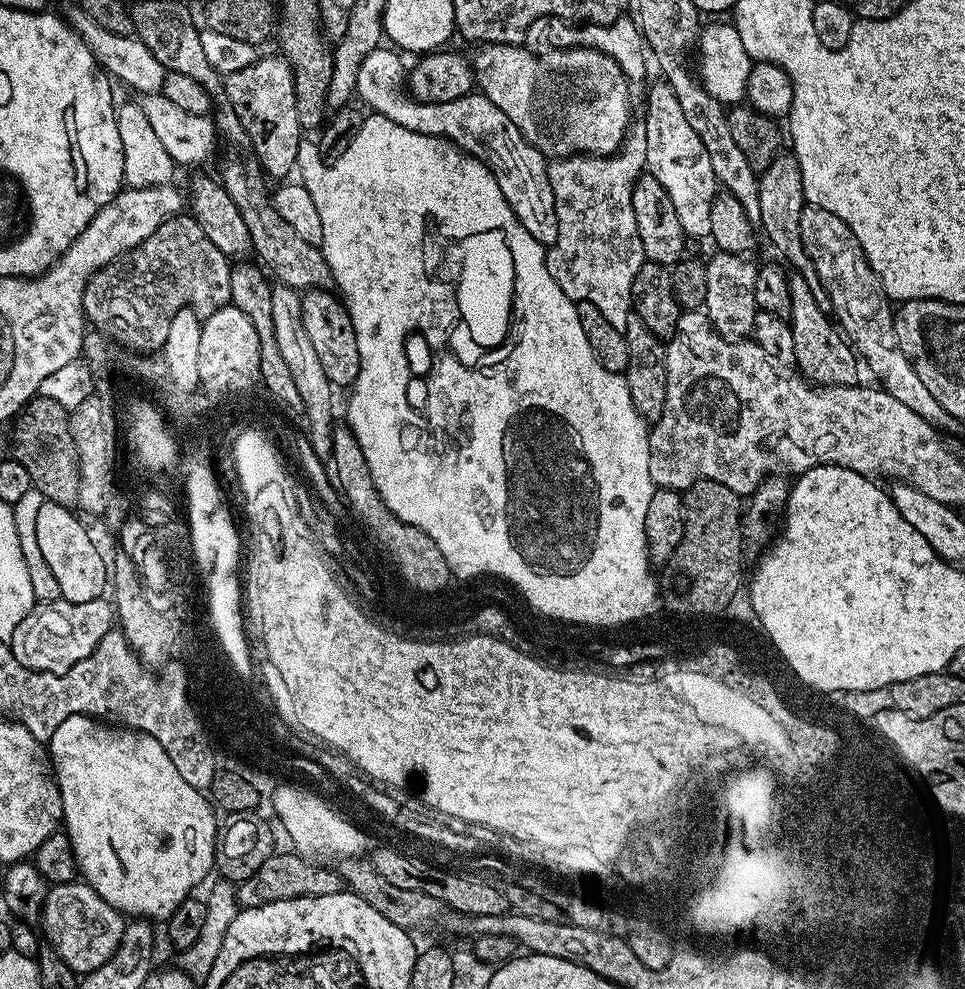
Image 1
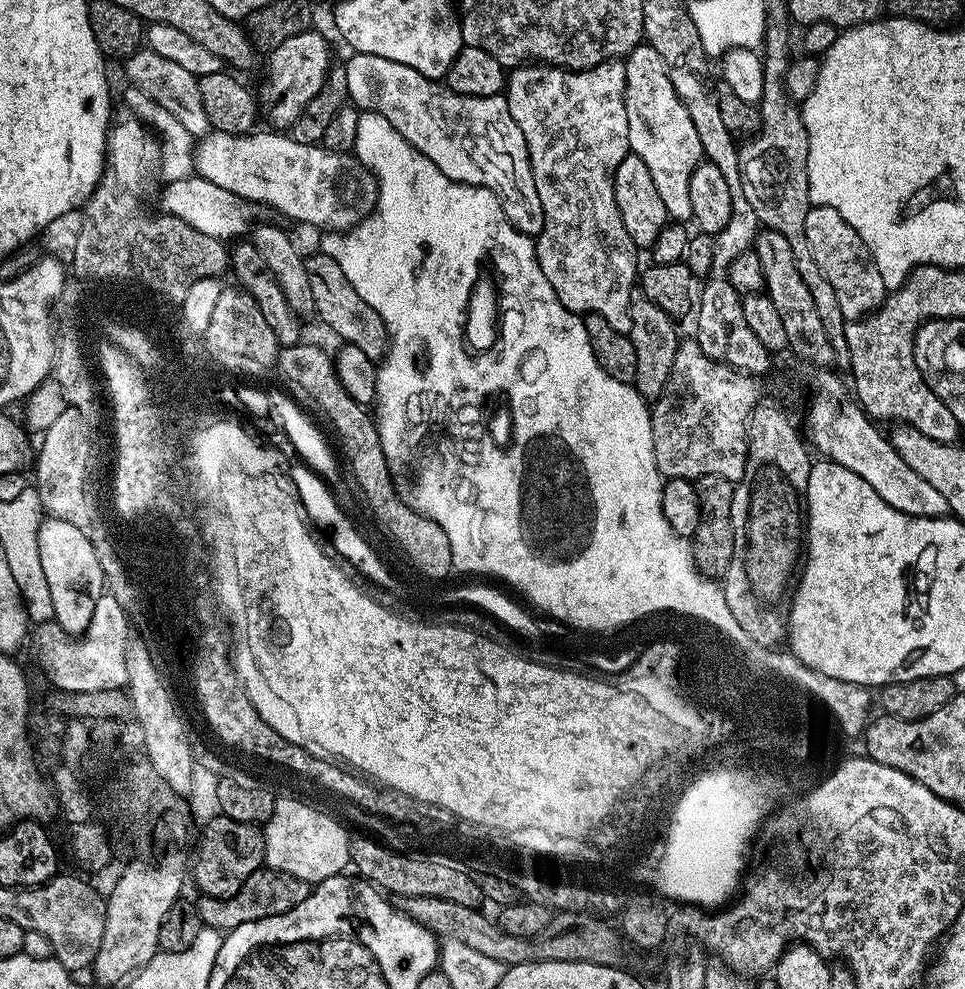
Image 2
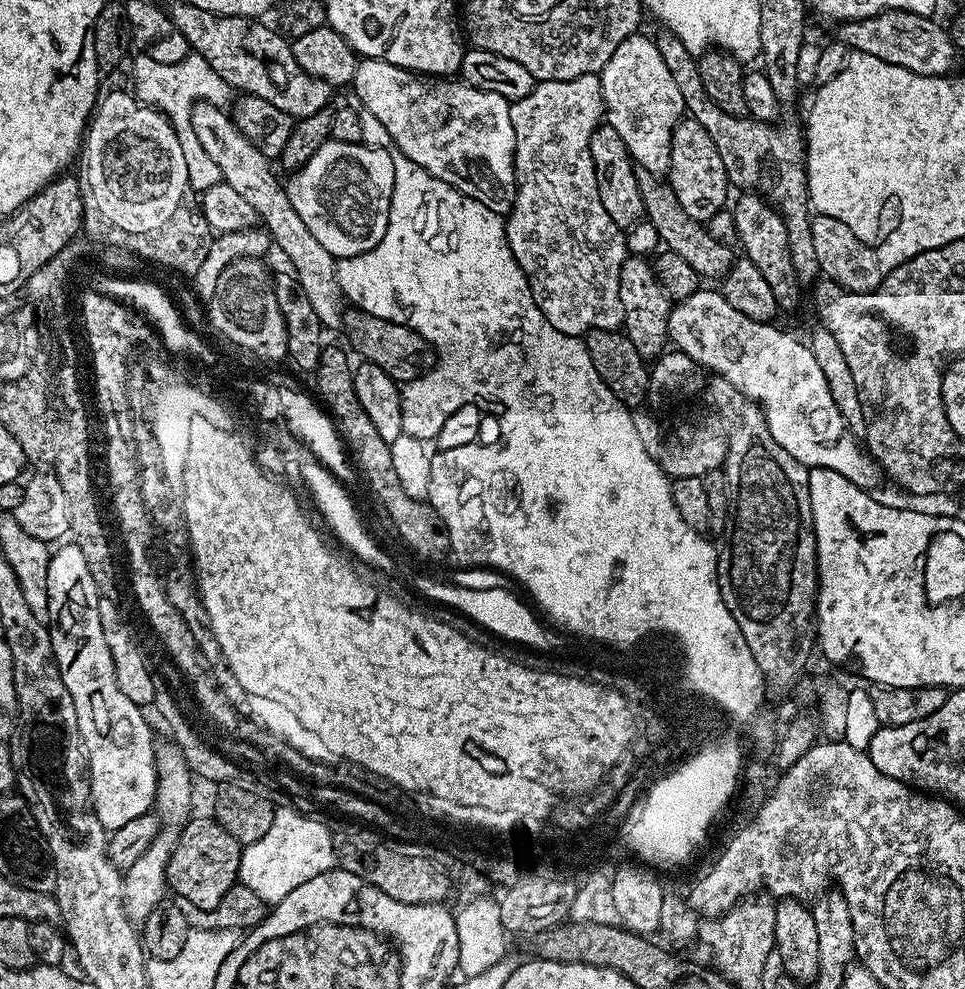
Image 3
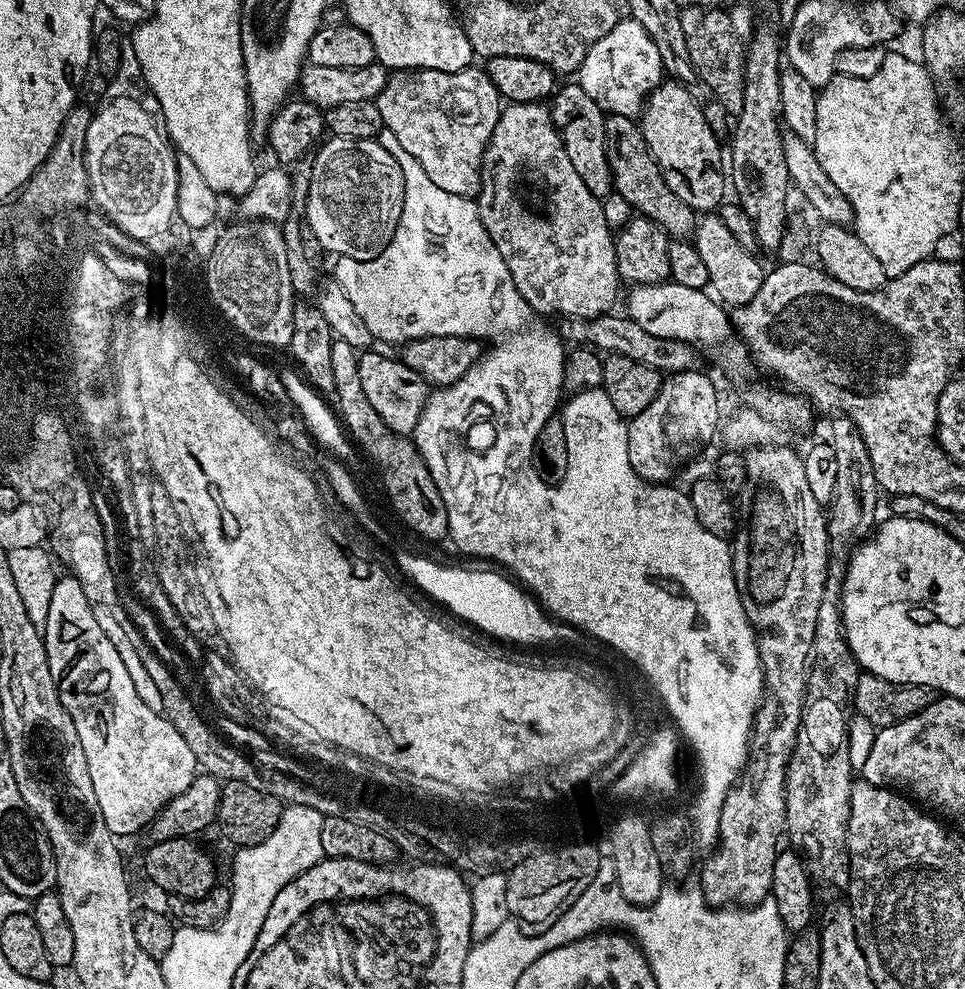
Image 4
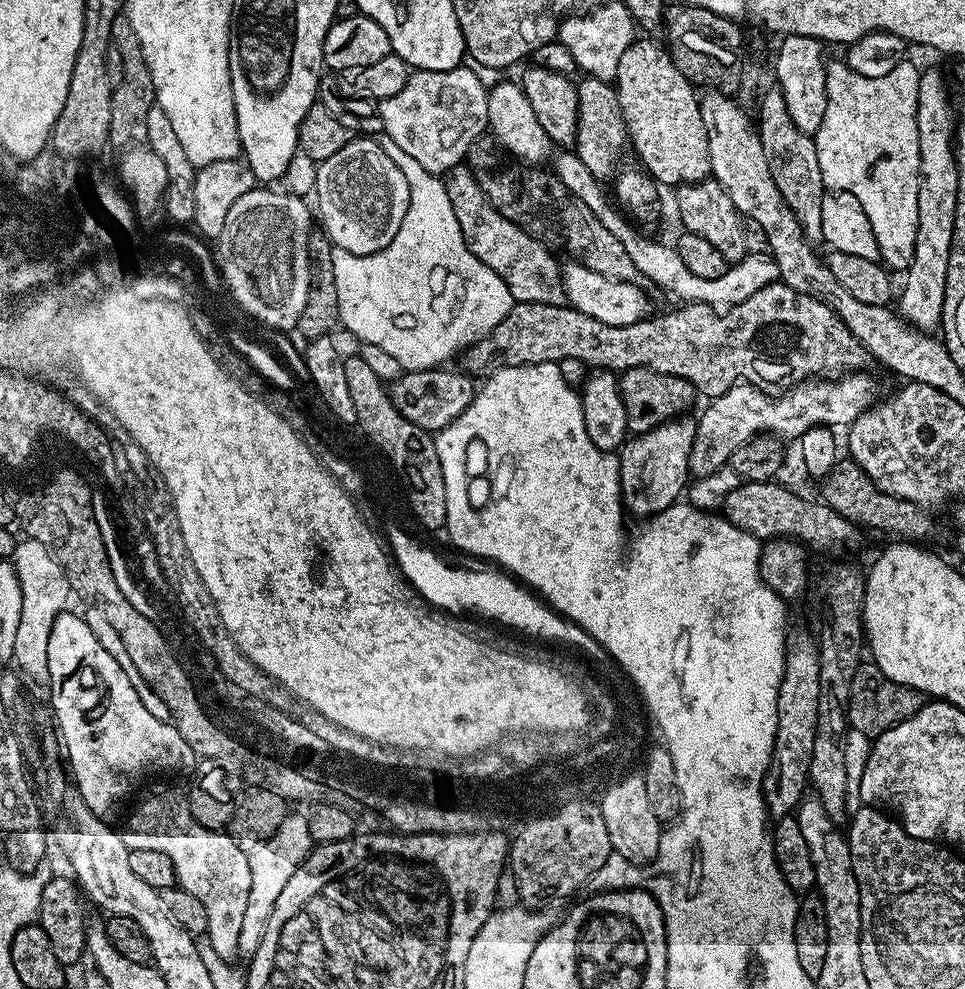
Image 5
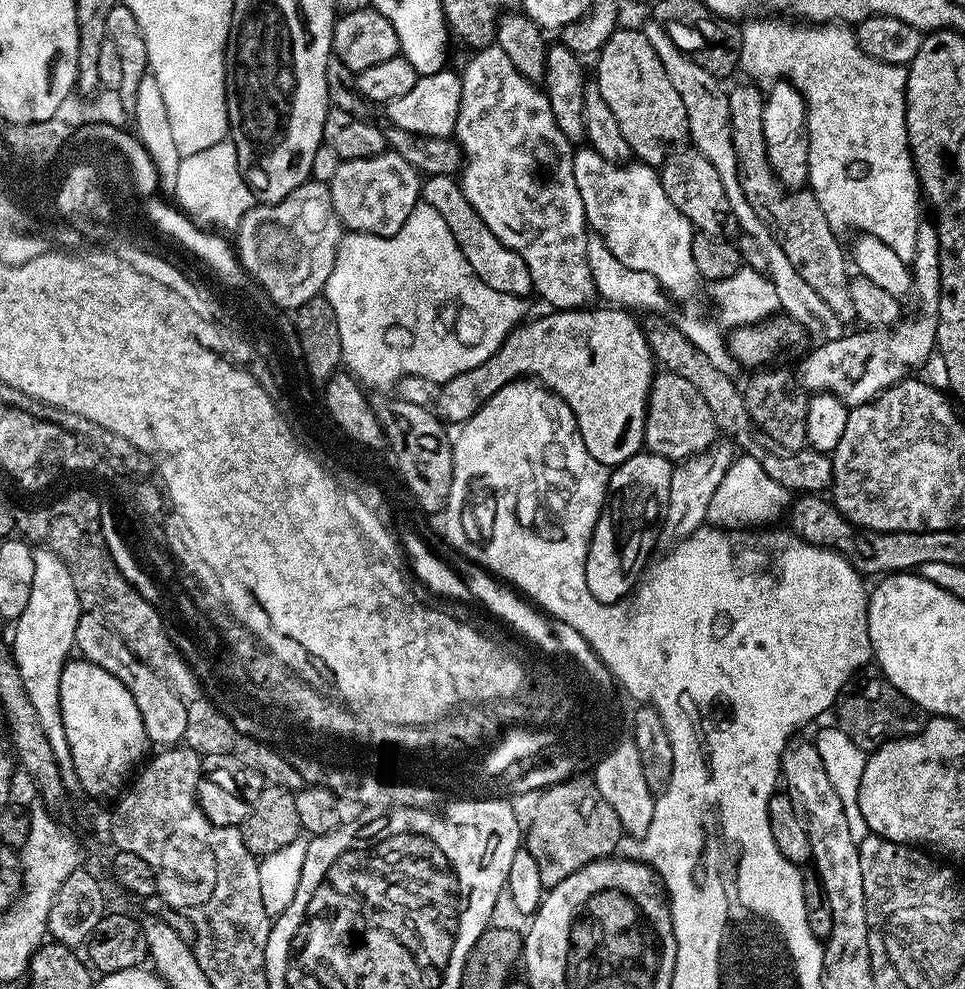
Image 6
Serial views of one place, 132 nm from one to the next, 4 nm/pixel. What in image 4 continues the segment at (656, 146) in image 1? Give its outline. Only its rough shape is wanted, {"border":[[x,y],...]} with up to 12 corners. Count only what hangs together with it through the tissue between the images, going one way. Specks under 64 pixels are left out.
{"border":[[631,18],[594,42],[578,82],[606,114],[633,118],[665,76]]}

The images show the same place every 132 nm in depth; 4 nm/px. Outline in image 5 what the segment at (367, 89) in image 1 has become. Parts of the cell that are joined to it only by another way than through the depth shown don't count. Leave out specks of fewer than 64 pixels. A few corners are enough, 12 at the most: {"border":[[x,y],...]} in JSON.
{"border":[[467,66],[413,71],[379,101],[383,135],[451,172],[488,128]]}

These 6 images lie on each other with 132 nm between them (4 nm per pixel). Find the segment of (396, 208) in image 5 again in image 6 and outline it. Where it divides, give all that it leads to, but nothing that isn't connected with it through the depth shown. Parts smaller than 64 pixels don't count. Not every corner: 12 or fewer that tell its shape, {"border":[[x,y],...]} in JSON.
{"border":[[396,152],[342,160],[327,183],[341,225],[393,236],[422,200]]}

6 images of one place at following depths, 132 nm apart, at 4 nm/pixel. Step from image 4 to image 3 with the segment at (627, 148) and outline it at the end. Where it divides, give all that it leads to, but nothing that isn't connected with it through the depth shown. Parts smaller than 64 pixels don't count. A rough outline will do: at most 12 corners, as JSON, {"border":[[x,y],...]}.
{"border":[[637,167],[647,223],[705,281],[723,281],[733,249],[682,210],[661,177]]}

